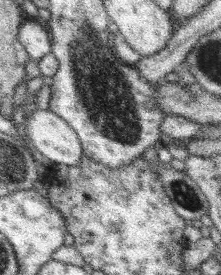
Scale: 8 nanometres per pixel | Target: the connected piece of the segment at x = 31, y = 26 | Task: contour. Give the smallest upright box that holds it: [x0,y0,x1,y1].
[17,19,52,62]

